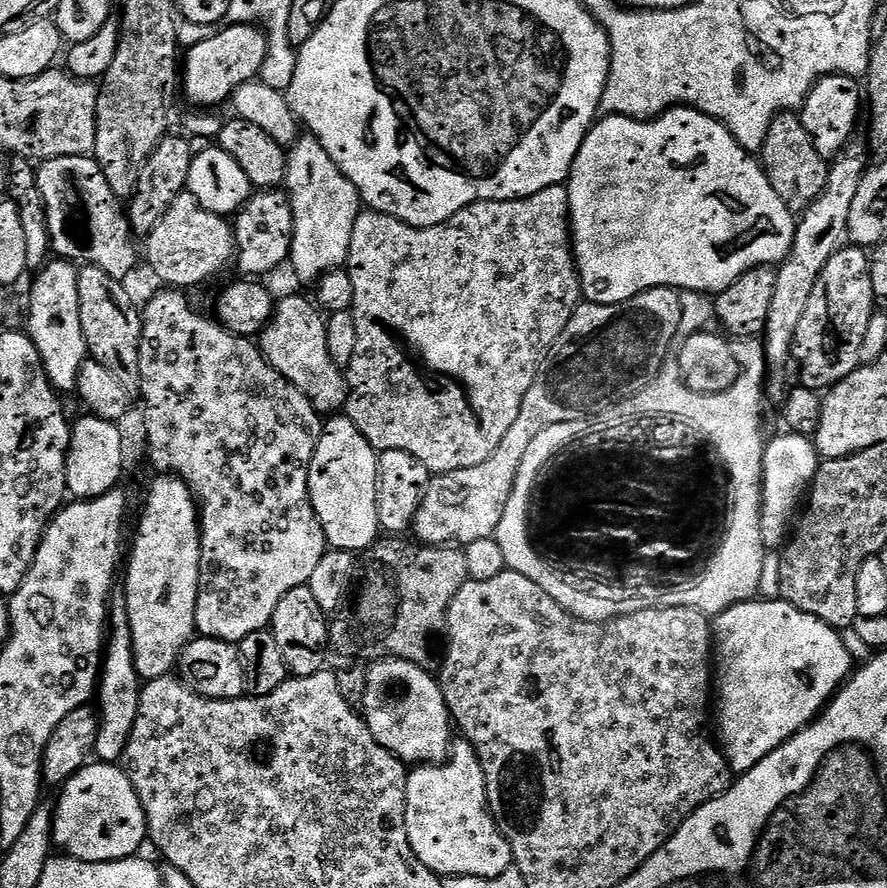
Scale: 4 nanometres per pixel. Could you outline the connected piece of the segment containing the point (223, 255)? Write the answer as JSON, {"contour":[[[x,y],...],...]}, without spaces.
{"contour":[[[187,190],[178,194],[170,210],[146,238],[148,264],[161,280],[161,285],[176,290],[189,290],[195,284],[204,284],[216,276],[227,264],[233,263],[236,255],[234,228],[225,217],[206,210]]]}

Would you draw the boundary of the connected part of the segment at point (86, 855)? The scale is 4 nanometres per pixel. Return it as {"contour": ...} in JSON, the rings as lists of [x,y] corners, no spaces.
{"contour":[[[89,762],[62,785],[61,792],[52,822],[52,838],[61,853],[95,864],[131,860],[149,839],[144,807],[123,767]]]}

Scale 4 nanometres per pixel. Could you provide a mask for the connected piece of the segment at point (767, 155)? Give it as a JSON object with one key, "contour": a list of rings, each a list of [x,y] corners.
{"contour":[[[785,112],[777,116],[764,139],[763,156],[762,167],[770,186],[774,186],[774,194],[786,202],[793,214],[803,214],[826,190],[829,161],[822,159],[818,150],[814,150],[810,134],[806,134],[796,112]]]}

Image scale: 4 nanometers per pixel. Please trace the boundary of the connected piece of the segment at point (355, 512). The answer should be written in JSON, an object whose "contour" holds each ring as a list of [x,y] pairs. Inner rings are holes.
{"contour":[[[336,414],[323,421],[320,441],[314,450],[314,458],[310,462],[308,471],[308,493],[316,516],[320,519],[329,549],[360,554],[377,543],[376,535],[381,535],[382,532],[378,506],[378,486],[381,475],[376,449],[370,446],[370,442],[366,442],[358,426],[354,426],[354,422],[350,422],[347,415]]]}

